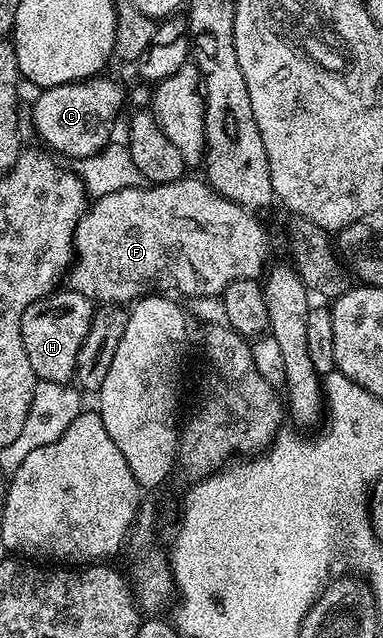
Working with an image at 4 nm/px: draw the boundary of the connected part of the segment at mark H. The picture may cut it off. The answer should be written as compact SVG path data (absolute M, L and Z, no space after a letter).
M59 289L44 299L33 301L29 309L21 317L21 341L25 341L25 353L29 356L29 365L33 365L36 380L45 383L70 384L75 378L77 353L81 349L81 341L85 341L85 333L89 333L93 304L81 293L70 289Z

